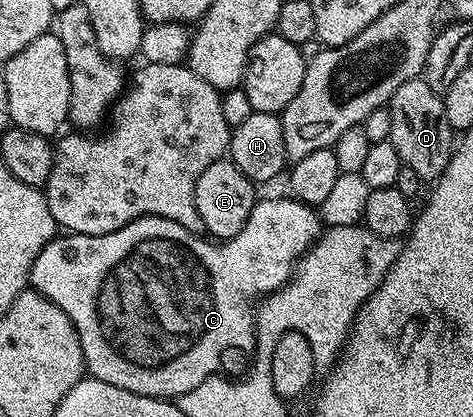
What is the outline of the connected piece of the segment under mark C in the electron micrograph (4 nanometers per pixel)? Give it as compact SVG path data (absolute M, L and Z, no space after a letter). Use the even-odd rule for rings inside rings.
M290 195L271 197L268 201L256 200L253 211L245 223L245 227L236 237L226 243L212 243L206 236L185 231L181 223L173 223L160 217L142 217L125 227L105 235L81 235L67 233L57 235L47 244L46 252L51 253L51 290L49 296L65 315L74 323L83 344L83 364L86 372L99 381L113 383L113 387L121 387L125 391L133 391L137 395L157 397L160 399L178 399L185 391L193 391L205 379L216 375L243 375L248 372L255 355L255 315L253 312L254 299L262 299L269 293L276 293L282 285L291 279L299 258L314 245L321 232L321 218L314 208L303 201L296 201Z

